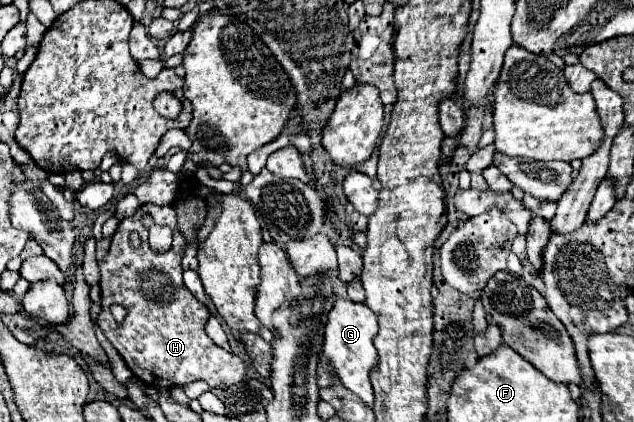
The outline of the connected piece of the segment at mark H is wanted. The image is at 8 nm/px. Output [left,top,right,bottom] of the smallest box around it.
[98,204,246,388]

